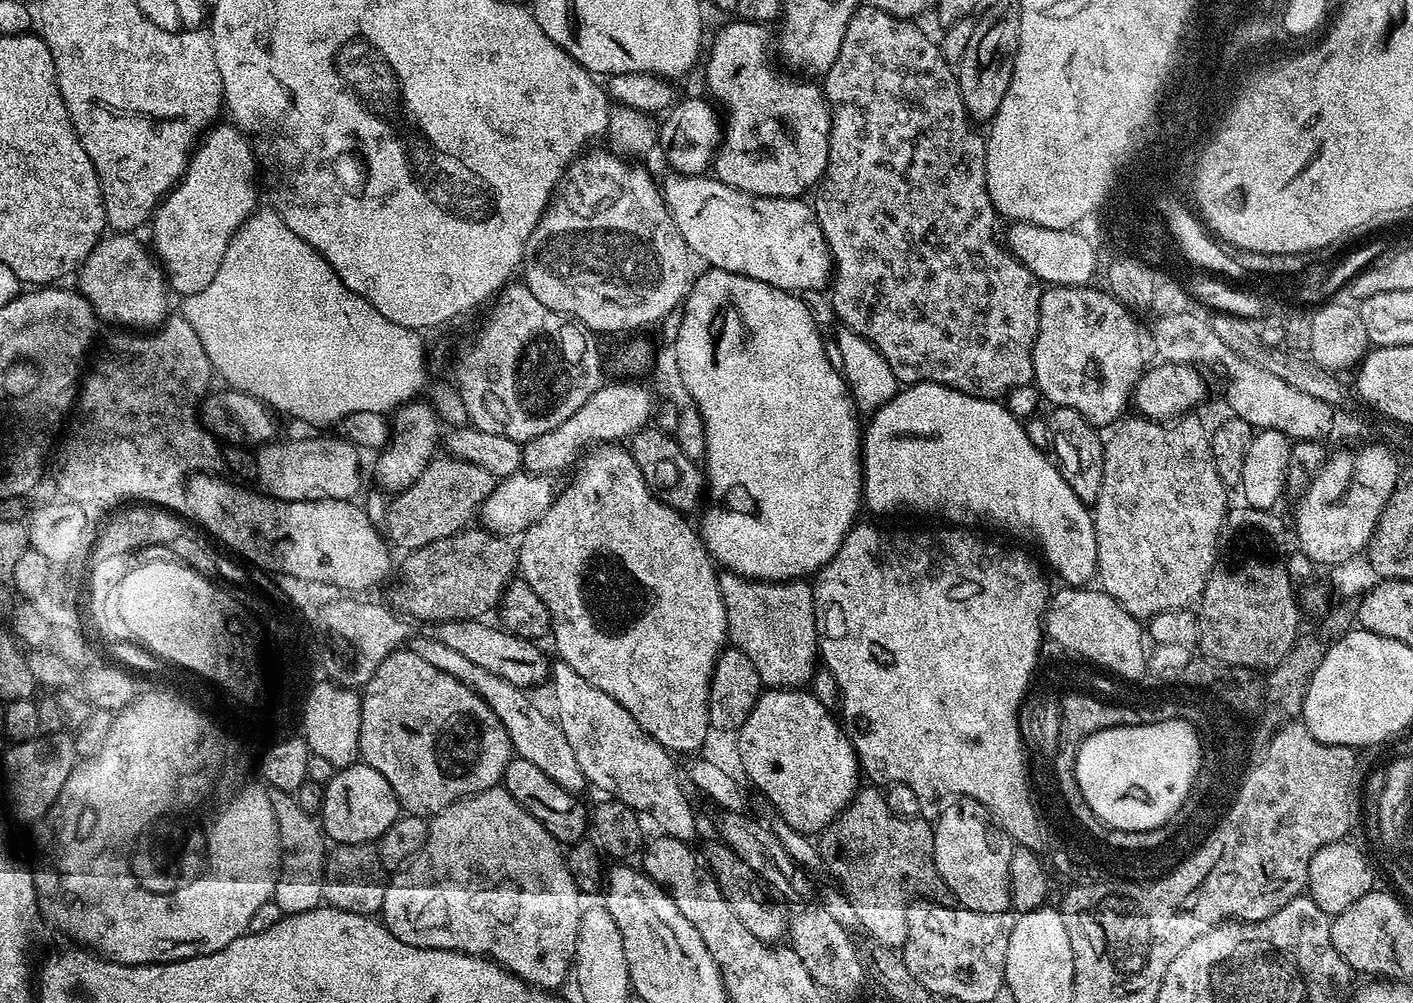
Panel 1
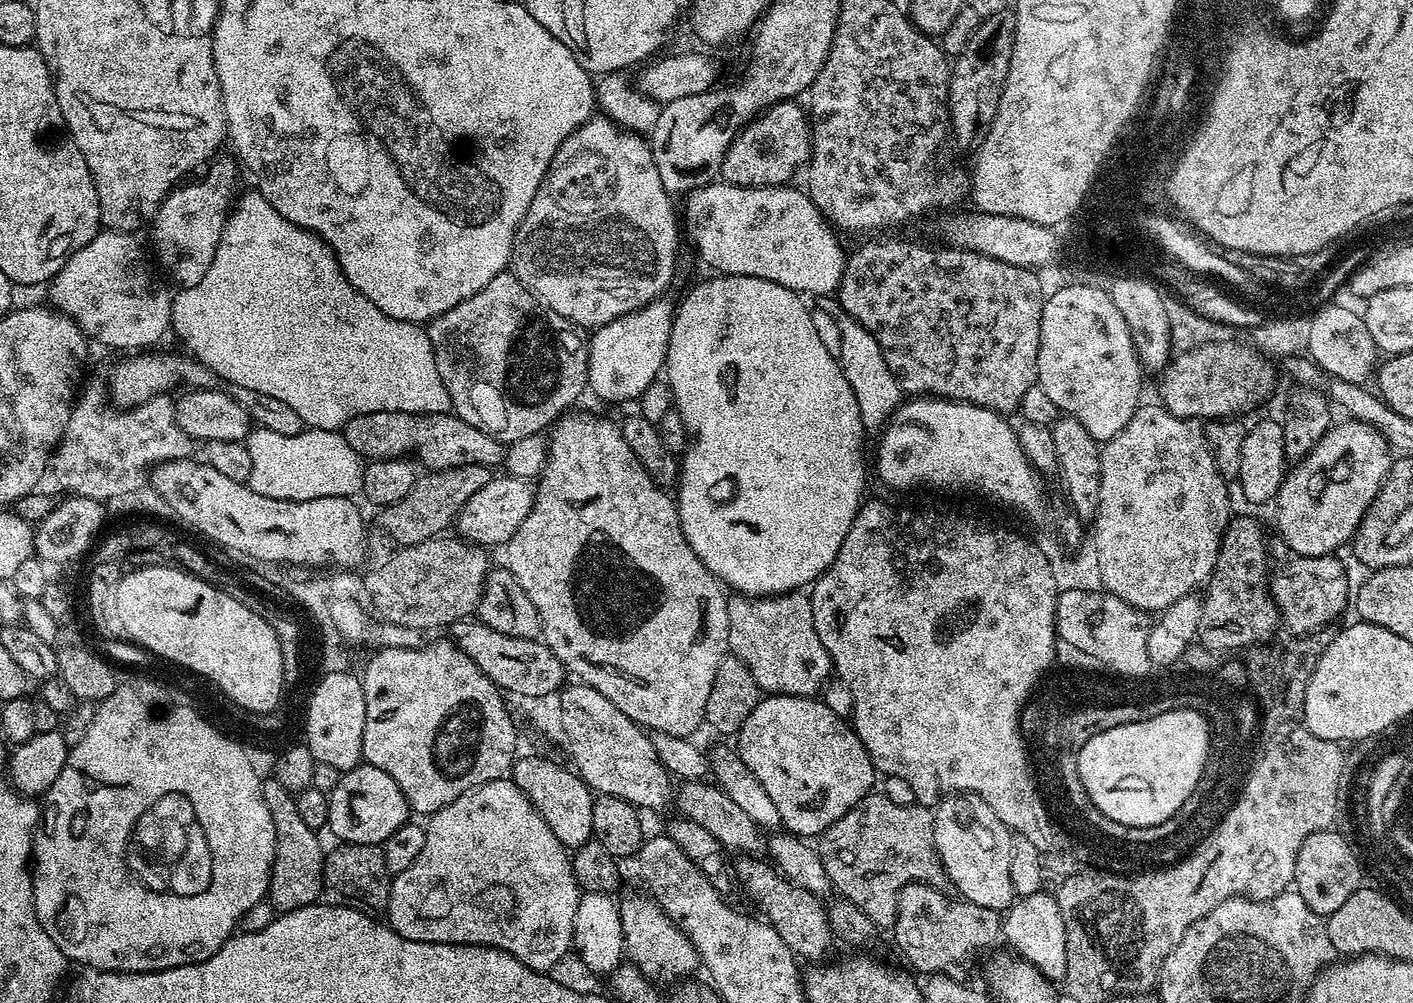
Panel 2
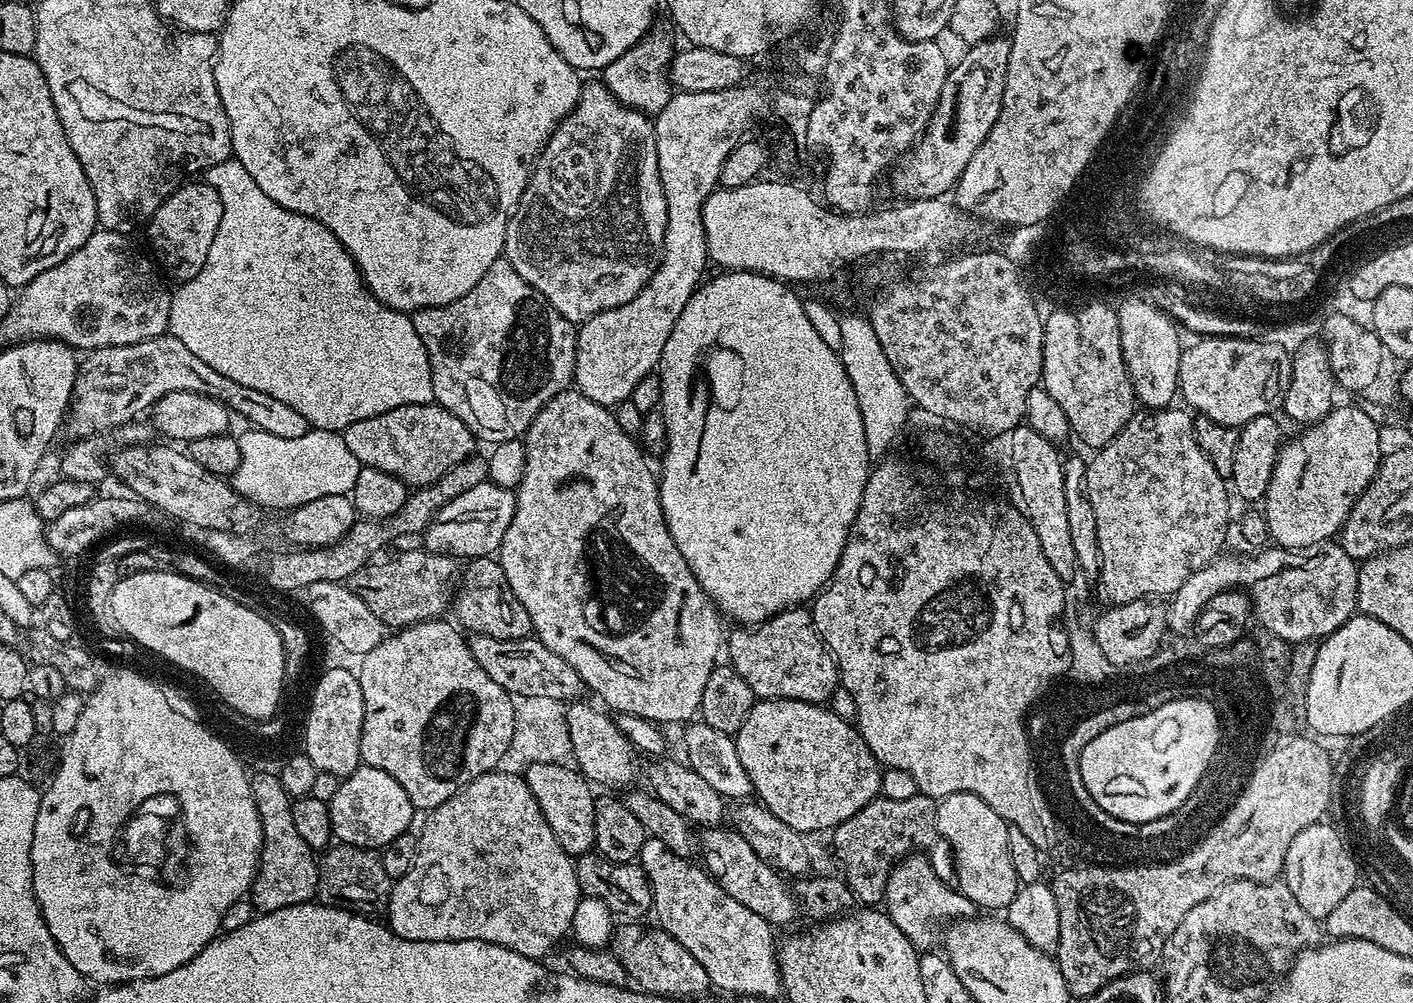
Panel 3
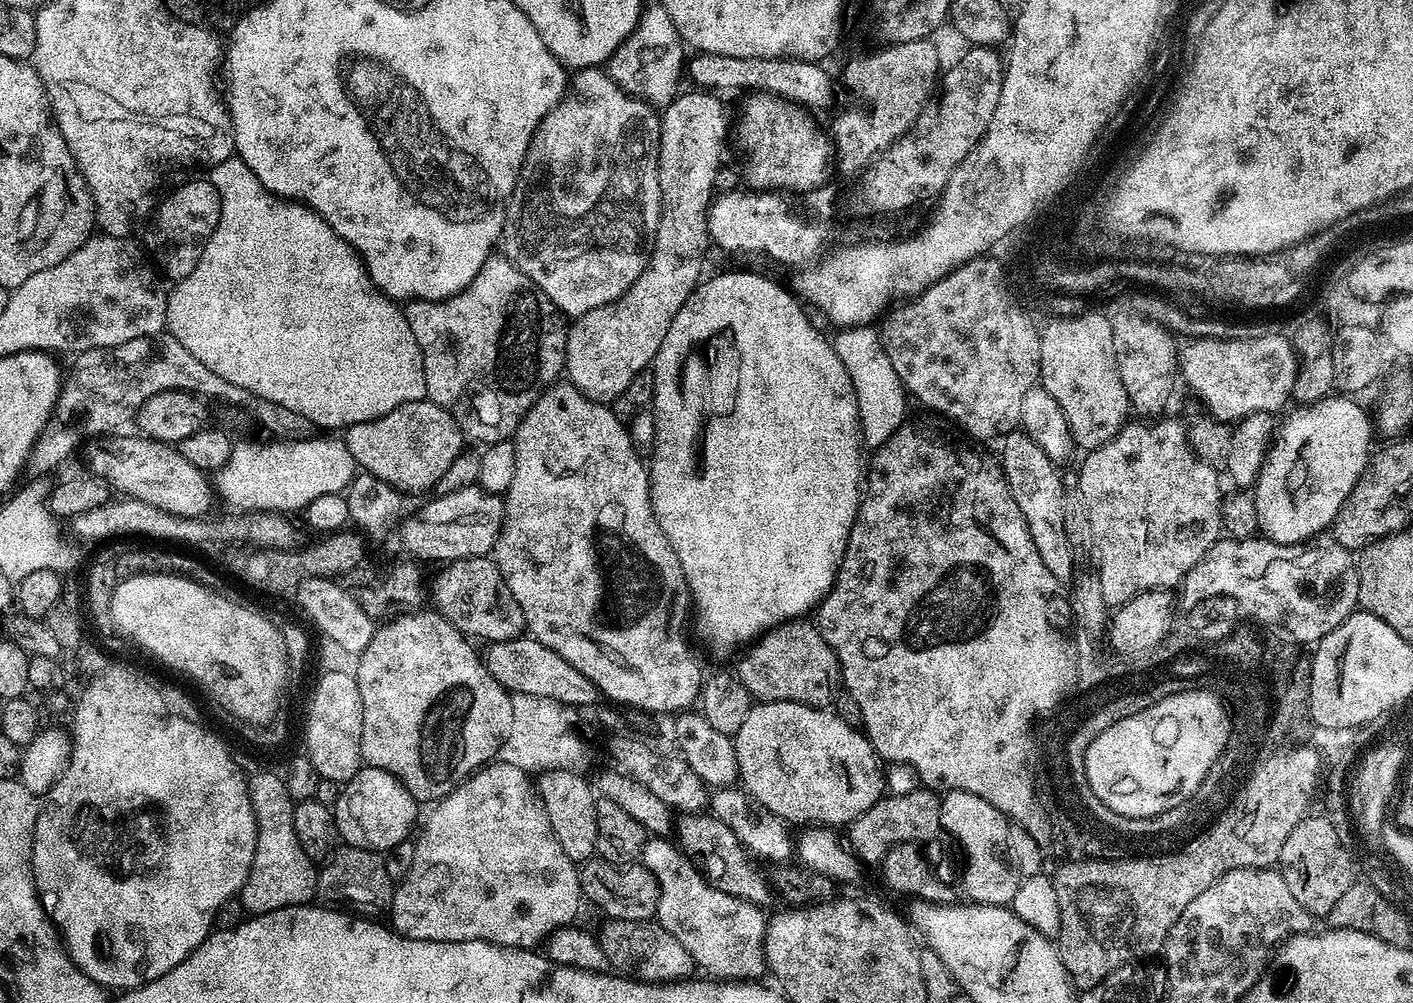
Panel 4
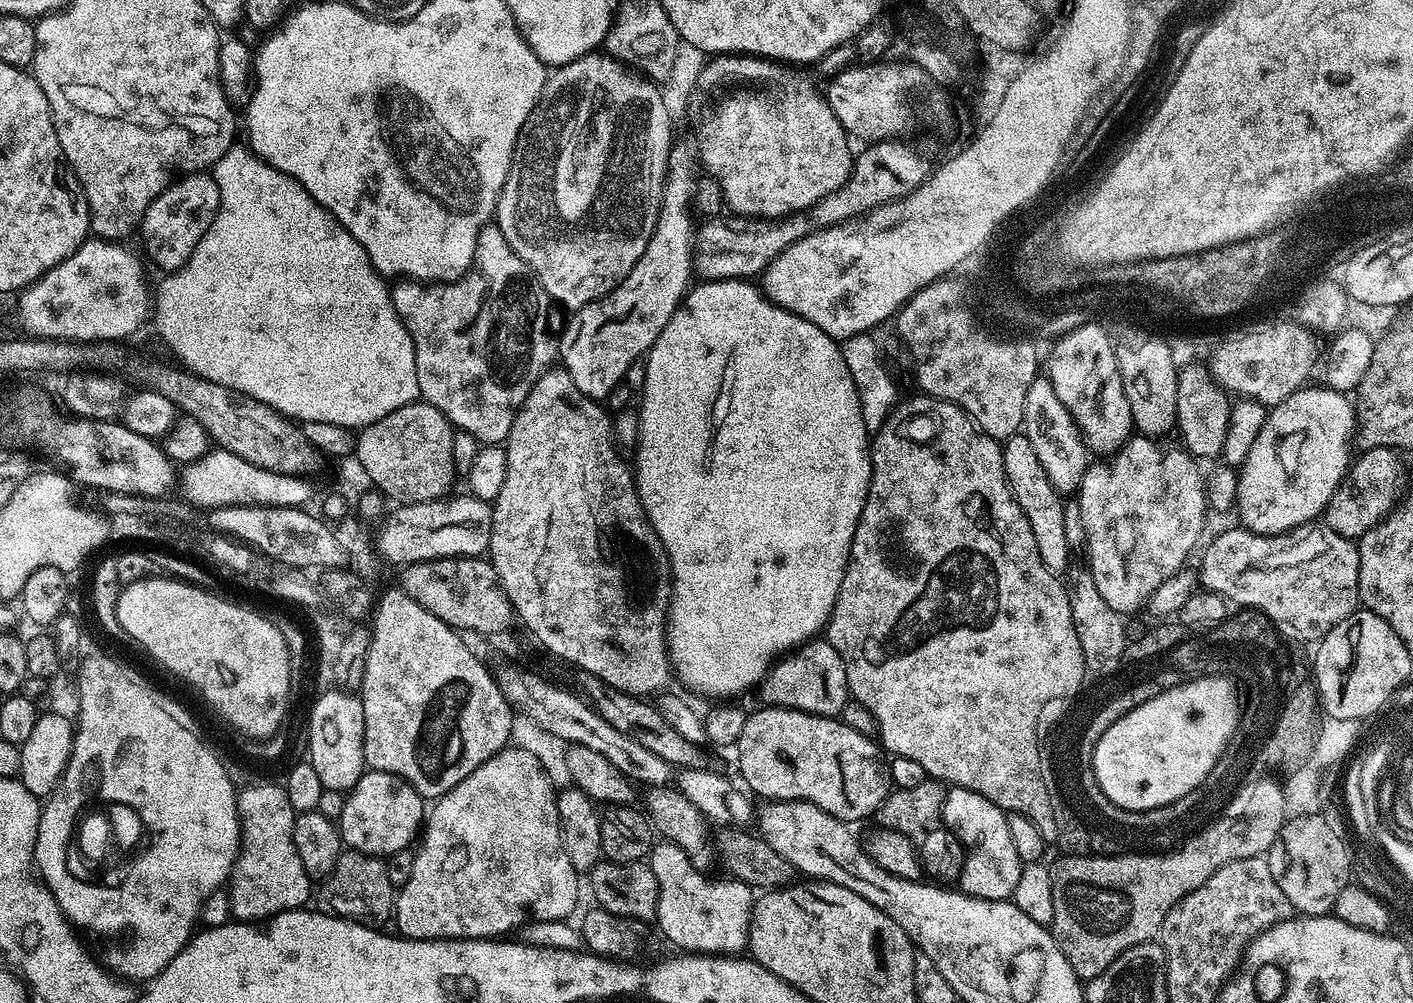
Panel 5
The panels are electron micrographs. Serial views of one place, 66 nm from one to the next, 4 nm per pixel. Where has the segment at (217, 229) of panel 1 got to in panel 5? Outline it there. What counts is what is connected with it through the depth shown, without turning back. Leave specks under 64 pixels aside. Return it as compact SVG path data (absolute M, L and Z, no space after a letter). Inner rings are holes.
M207 171L179 177L146 210L138 229L144 239L148 256L161 268L161 273L176 272L194 254L194 246L202 242L202 234L210 230L210 222L220 209L220 195L216 180Z

